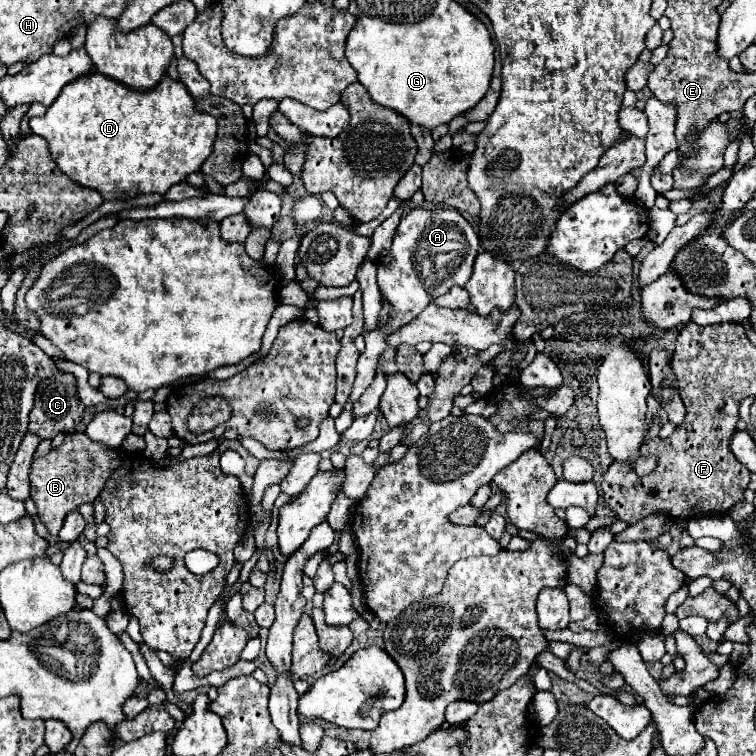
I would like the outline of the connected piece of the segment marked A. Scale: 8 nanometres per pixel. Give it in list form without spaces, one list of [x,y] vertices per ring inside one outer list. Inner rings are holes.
[[[414,208],[408,216],[402,218],[390,252],[378,262],[378,284],[382,300],[392,306],[390,310],[392,318],[388,318],[388,322],[382,328],[370,331],[370,334],[362,332],[366,350],[358,358],[356,382],[350,392],[350,398],[344,404],[342,414],[336,418],[336,430],[340,434],[346,432],[348,426],[354,422],[352,404],[360,400],[364,390],[372,384],[378,358],[388,346],[386,338],[390,336],[390,332],[412,322],[434,298],[446,294],[452,286],[464,286],[468,282],[468,276],[472,274],[476,254],[478,254],[478,236],[474,228],[462,218],[460,212],[452,208],[440,208],[440,210]]]

